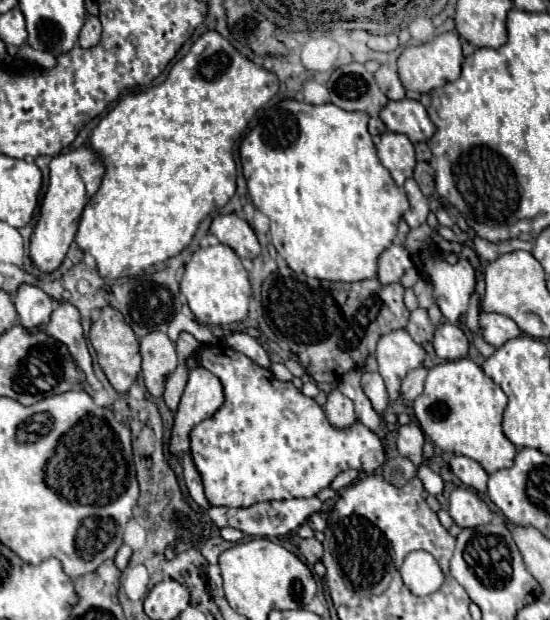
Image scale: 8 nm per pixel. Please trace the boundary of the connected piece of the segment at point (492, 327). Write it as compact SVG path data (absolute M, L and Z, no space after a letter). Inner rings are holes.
M480 313L480 331L482 331L484 341L490 343L494 349L522 335L520 327L510 317L500 315L500 313Z

